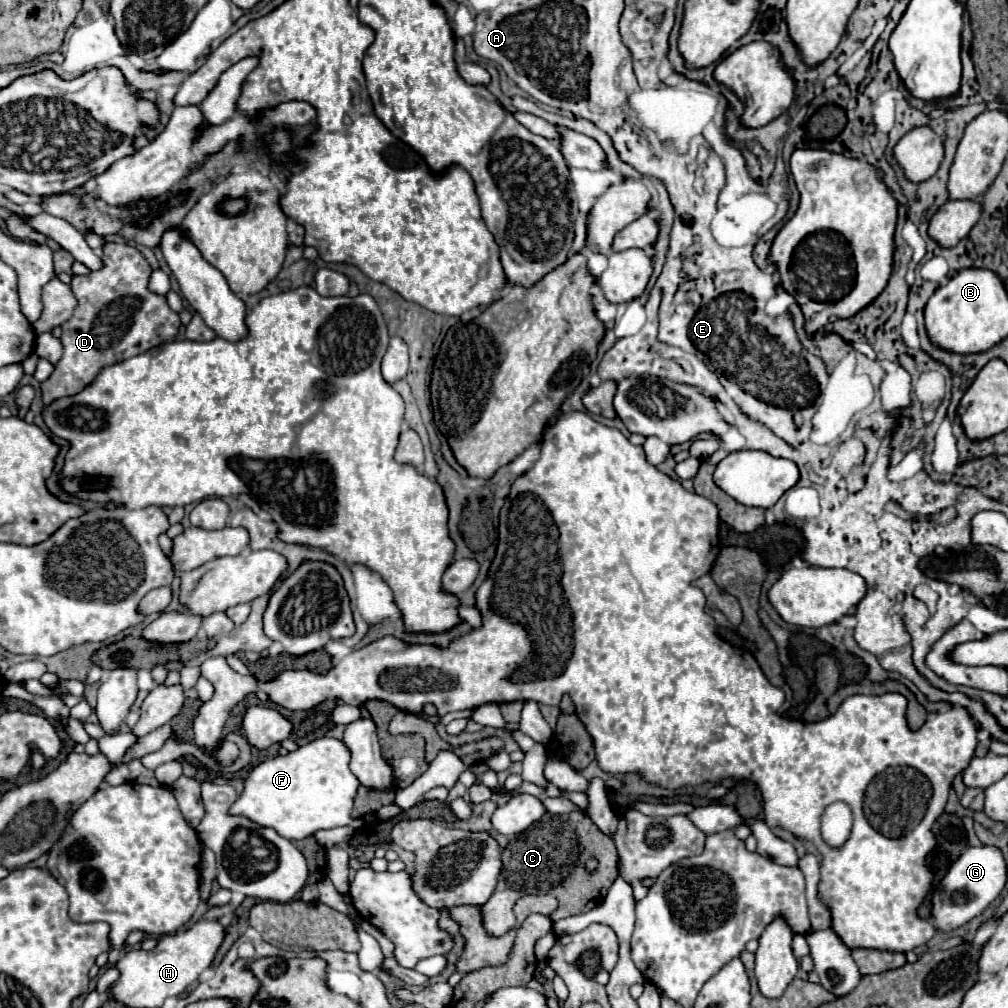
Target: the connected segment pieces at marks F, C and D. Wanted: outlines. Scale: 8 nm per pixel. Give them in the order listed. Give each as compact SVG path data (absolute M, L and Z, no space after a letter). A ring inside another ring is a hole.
M320 738L286 756L270 758L248 774L244 790L228 814L244 816L262 828L272 828L286 840L304 840L320 828L346 826L352 820L352 802L360 786L348 762L348 748L336 738Z
M568 812L560 816L544 814L538 826L520 832L510 838L502 850L502 872L490 900L480 908L482 926L490 936L504 936L516 926L512 912L514 902L524 894L552 894L558 898L558 910L550 916L558 922L566 916L584 914L600 904L618 876L616 870L616 846L612 838L598 830L598 826L584 812ZM590 858L598 858L600 866L596 874L588 874L584 864Z
M108 242L100 256L104 260L100 272L72 278L70 288L78 306L72 318L62 324L64 354L52 376L42 382L44 404L80 392L96 378L100 368L148 352L148 348L154 348L156 344L172 342L178 334L180 318L168 308L164 296L148 290L152 268L138 250L128 244Z

